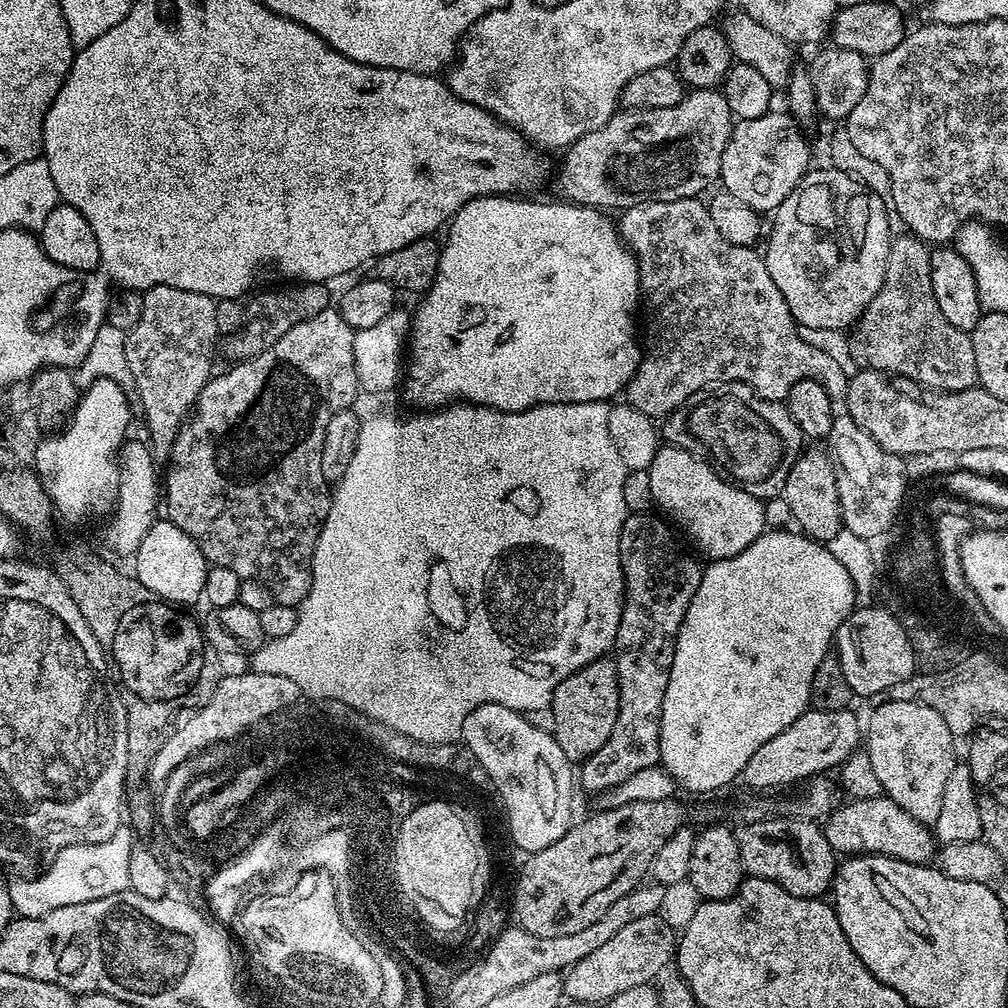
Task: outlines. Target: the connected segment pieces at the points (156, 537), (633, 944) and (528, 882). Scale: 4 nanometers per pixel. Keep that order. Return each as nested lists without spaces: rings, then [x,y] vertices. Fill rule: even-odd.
[[[167,518],[157,519],[155,524],[146,530],[146,538],[136,547],[134,553],[136,569],[134,575],[146,586],[146,590],[154,590],[164,600],[170,600],[177,606],[192,606],[204,594],[204,583],[209,570],[209,563],[204,559],[200,544],[186,530]]]
[[[660,914],[638,918],[630,926],[622,926],[614,938],[602,942],[577,964],[567,969],[563,977],[564,995],[580,1004],[596,1004],[613,1000],[622,990],[630,990],[639,984],[652,984],[655,976],[667,964],[673,963],[678,943],[677,929],[672,928]]]
[[[678,799],[630,801],[617,808],[600,808],[581,824],[573,823],[568,832],[554,842],[553,848],[541,852],[528,864],[523,881],[517,883],[514,912],[520,918],[519,925],[542,938],[573,936],[578,930],[586,930],[586,926],[594,926],[618,898],[630,894],[645,879],[652,859],[662,850],[670,834],[689,822],[704,826],[717,819],[714,805],[687,808]]]

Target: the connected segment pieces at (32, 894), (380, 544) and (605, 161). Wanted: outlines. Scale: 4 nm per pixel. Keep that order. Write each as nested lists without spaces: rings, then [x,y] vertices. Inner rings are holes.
[[[122,826],[114,830],[114,834],[106,838],[106,842],[75,844],[60,849],[51,857],[52,865],[41,876],[9,879],[8,893],[13,913],[17,917],[38,918],[42,914],[50,914],[50,910],[58,910],[58,906],[94,902],[110,894],[129,891],[130,854],[134,847],[132,836],[134,837],[133,829]]]
[[[595,400],[594,402],[574,402],[573,404],[535,404],[532,408],[526,408],[521,412],[501,412],[499,408],[487,408],[484,404],[470,404],[467,402],[453,402],[447,406],[437,407],[435,410],[416,410],[413,416],[395,416],[392,412],[380,412],[363,421],[360,426],[359,440],[356,443],[354,458],[350,460],[350,466],[344,471],[344,476],[335,485],[332,493],[332,508],[328,511],[328,517],[324,519],[324,525],[320,531],[320,537],[314,550],[312,559],[312,585],[308,591],[308,597],[299,605],[297,625],[290,634],[285,637],[269,639],[264,645],[251,653],[250,664],[253,672],[269,672],[270,674],[282,674],[295,682],[297,689],[308,696],[325,696],[325,701],[347,704],[349,708],[368,708],[372,716],[383,720],[392,720],[395,728],[404,728],[404,735],[410,738],[418,738],[421,745],[445,744],[451,735],[462,732],[462,726],[466,722],[466,714],[474,710],[479,704],[501,704],[507,708],[513,708],[516,712],[527,714],[532,710],[546,708],[551,705],[554,690],[561,684],[571,672],[577,672],[579,668],[603,657],[604,652],[616,643],[616,635],[624,619],[624,598],[626,595],[626,583],[624,580],[624,562],[620,555],[620,535],[624,532],[624,521],[630,515],[630,509],[626,504],[626,495],[623,488],[626,486],[629,468],[624,465],[622,454],[618,452],[618,446],[614,444],[614,438],[610,436],[608,425],[607,403]]]
[[[702,88],[689,91],[678,102],[678,106],[662,106],[661,108],[629,108],[627,110],[618,110],[610,117],[606,123],[598,130],[590,130],[582,138],[578,138],[569,144],[563,153],[564,165],[560,168],[560,173],[556,176],[556,188],[561,192],[565,201],[573,204],[587,204],[590,208],[601,208],[604,210],[616,208],[619,209],[625,202],[647,202],[649,200],[681,200],[687,196],[696,198],[701,195],[700,191],[707,186],[711,180],[715,181],[720,174],[720,159],[722,150],[726,150],[726,142],[732,136],[734,119],[732,120],[733,105],[724,96],[723,91],[716,88]]]

